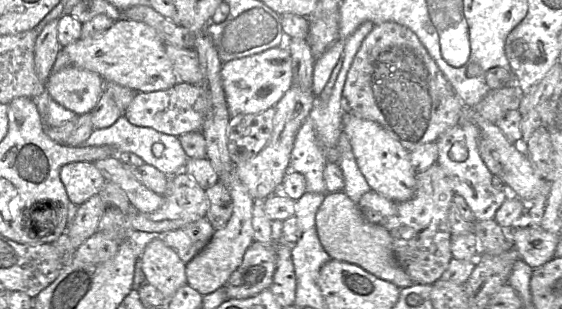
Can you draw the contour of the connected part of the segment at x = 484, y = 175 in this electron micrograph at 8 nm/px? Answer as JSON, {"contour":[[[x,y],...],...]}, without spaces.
{"contour":[[[461,118],[461,122],[440,135],[435,143],[438,147],[436,163],[444,170],[454,193],[462,196],[469,205],[475,222],[494,219],[497,210],[509,198],[510,192],[482,160],[478,148],[477,127]]]}

